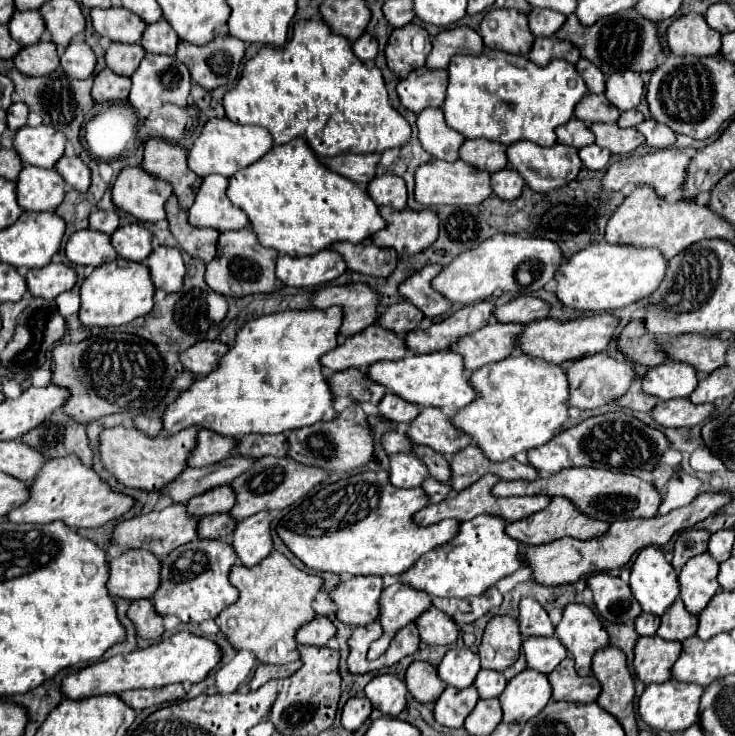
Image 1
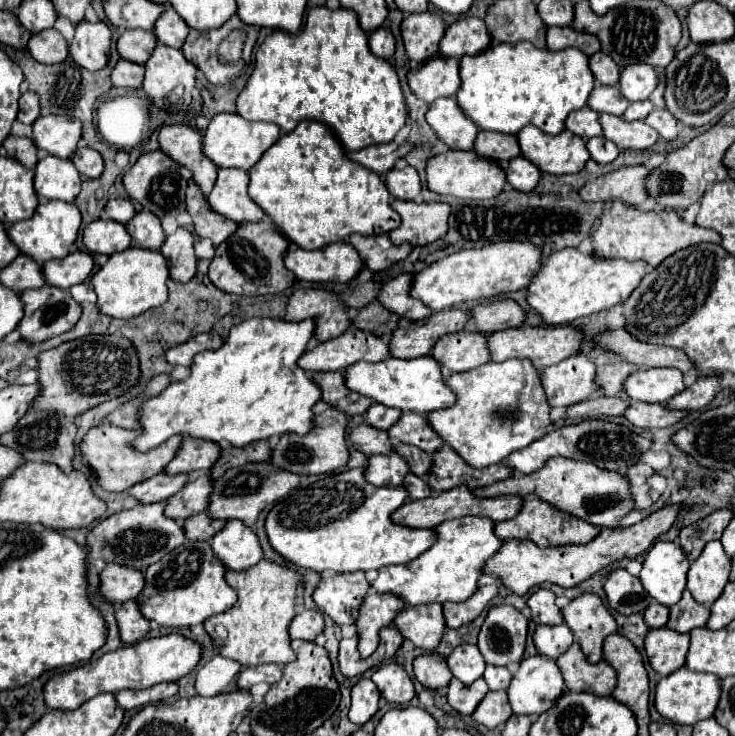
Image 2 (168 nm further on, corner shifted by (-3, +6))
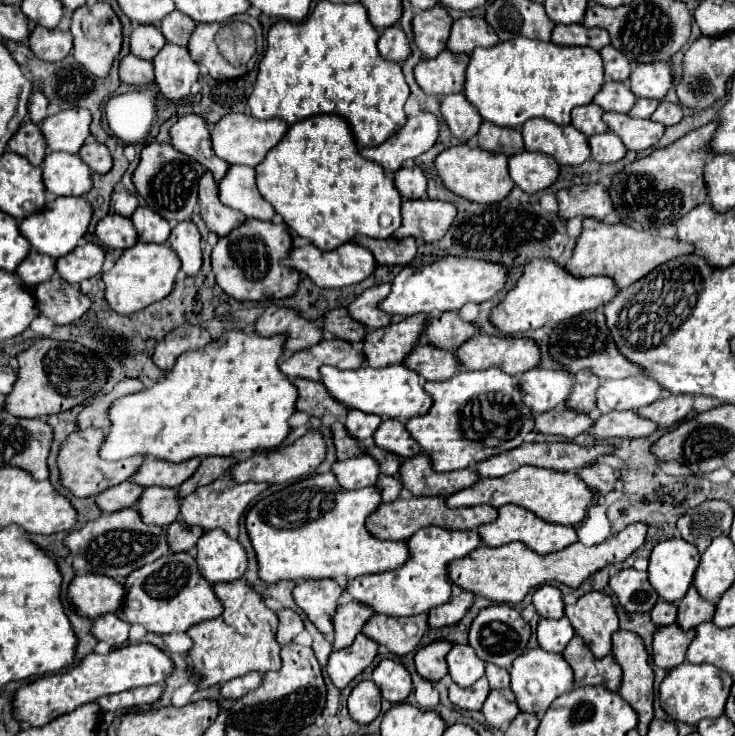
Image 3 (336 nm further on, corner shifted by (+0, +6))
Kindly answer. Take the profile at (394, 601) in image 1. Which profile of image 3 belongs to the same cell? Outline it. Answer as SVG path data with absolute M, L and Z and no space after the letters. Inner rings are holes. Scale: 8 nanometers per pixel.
M350 601L342 607L338 607L332 617L332 625L334 625L332 647L344 649L344 647L352 645L354 637L360 633L362 625L364 625L364 621L368 621L368 617L372 617L372 613L368 613L368 609L364 609L362 605L356 605L356 601Z

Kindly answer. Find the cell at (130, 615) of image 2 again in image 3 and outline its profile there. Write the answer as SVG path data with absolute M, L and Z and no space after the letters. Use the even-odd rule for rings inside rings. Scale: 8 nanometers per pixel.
M106 613L98 619L94 619L92 629L90 629L90 633L98 641L106 641L112 647L120 647L122 643L126 643L128 631L130 631L130 625L126 621L120 621L114 613Z

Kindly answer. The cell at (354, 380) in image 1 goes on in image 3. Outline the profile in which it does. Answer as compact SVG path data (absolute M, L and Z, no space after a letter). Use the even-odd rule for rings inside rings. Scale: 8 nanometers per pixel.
M290 379L292 385L298 391L298 401L296 401L296 411L304 411L312 417L334 417L338 421L344 421L348 409L344 405L336 405L328 393L324 393L324 387L314 381L304 381L304 379Z

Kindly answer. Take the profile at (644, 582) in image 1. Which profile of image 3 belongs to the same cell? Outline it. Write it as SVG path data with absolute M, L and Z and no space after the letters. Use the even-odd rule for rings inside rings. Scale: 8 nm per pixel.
M684 539L658 543L650 555L648 577L658 595L666 601L680 601L692 585L700 553L696 545Z

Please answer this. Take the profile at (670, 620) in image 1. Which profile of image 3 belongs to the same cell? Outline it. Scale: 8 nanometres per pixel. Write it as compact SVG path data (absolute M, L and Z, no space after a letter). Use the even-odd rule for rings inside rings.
M692 587L688 589L686 597L678 601L678 625L682 629L694 629L704 621L712 621L714 609L714 603L702 599L700 593Z

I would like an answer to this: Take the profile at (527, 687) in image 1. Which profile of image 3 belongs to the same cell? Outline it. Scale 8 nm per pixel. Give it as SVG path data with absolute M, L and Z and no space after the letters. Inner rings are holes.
M540 647L522 653L514 661L514 665L510 669L510 677L512 677L512 691L516 693L518 707L526 713L536 713L540 717L546 713L546 709L550 707L550 703L556 697L572 691L572 687L574 687L574 673L572 673L572 667L568 665L568 661L564 659L564 655L548 653Z

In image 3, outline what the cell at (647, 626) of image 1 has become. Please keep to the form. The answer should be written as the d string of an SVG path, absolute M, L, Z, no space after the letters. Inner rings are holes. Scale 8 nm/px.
M658 599L658 603L654 605L654 609L652 609L652 621L656 623L656 625L670 625L670 623L674 623L676 621L676 613L678 613L678 607L676 607L676 603L670 603L670 601L664 601L664 599Z

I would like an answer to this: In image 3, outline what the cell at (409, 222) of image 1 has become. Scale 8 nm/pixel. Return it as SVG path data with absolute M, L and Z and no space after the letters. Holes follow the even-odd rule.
M406 199L402 203L402 225L394 237L404 239L412 235L422 241L438 241L452 225L456 213L456 207L446 201Z

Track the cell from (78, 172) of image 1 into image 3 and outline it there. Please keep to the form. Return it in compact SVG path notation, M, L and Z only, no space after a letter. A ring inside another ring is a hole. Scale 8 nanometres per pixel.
M86 143L78 155L94 173L108 173L112 169L112 155L104 143Z

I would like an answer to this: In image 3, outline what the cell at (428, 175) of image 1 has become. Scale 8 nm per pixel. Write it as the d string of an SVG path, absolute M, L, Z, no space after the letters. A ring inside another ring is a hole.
M456 145L446 151L442 151L436 157L436 169L442 179L442 183L456 195L466 197L476 203L498 203L502 201L512 189L514 181L508 175L508 157L502 153L490 153L480 147L472 145Z

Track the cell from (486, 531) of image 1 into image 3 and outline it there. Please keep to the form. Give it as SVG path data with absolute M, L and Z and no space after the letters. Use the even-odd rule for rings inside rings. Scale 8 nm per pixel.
M420 529L408 539L408 561L388 573L374 573L356 577L354 583L348 581L344 587L346 593L352 595L354 601L374 609L374 613L382 613L388 617L406 617L428 613L430 609L442 605L452 595L452 585L448 583L446 569L448 563L460 557L466 557L480 545L480 535L476 531L446 531L446 529Z

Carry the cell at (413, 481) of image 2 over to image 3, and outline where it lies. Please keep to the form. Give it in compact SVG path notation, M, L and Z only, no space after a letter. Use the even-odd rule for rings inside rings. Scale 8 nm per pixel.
M380 475L376 481L376 489L382 493L382 501L394 501L400 497L402 485L398 481L398 477L388 477L388 475Z

